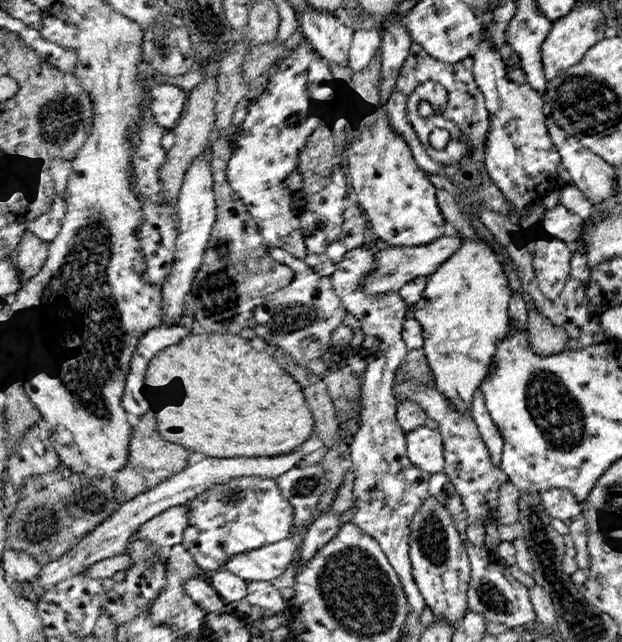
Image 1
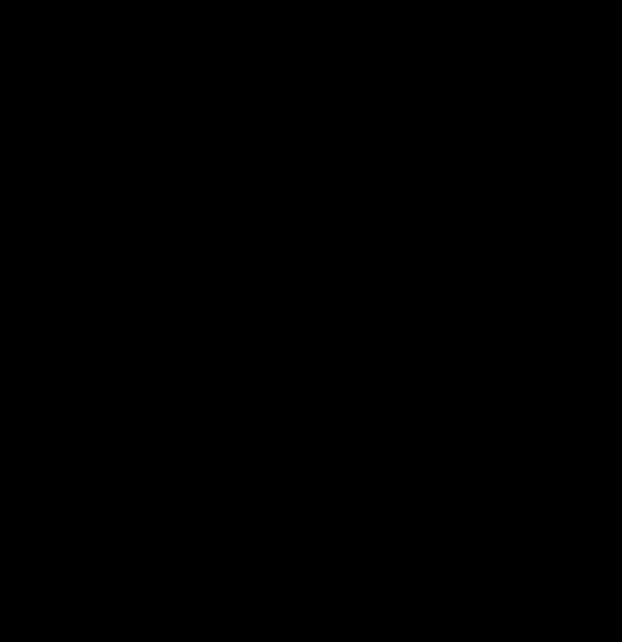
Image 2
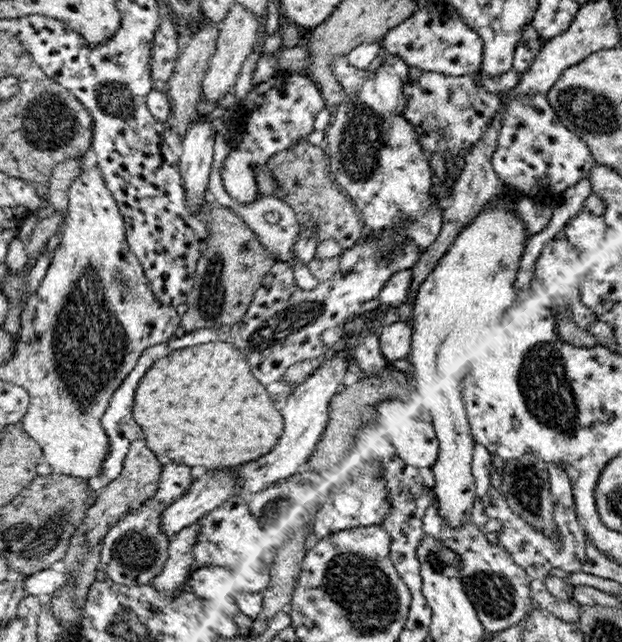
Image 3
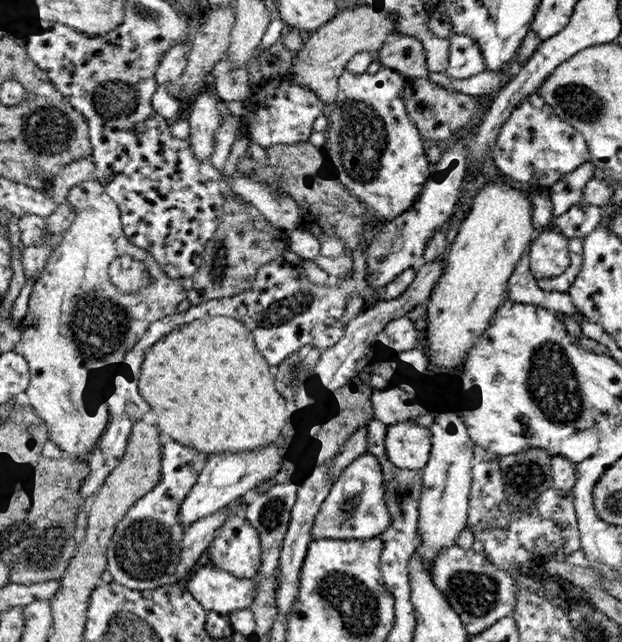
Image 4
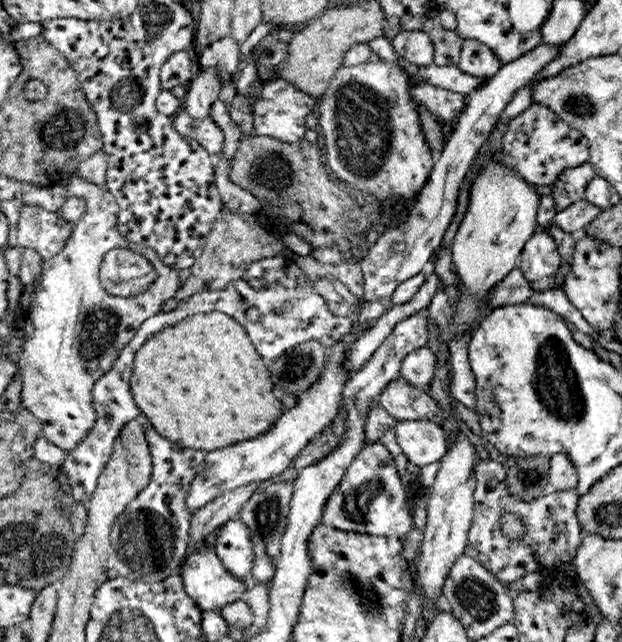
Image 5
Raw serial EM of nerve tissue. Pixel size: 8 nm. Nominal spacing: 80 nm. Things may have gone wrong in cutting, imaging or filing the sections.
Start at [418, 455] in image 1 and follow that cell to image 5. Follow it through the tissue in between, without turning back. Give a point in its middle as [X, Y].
[422, 441]

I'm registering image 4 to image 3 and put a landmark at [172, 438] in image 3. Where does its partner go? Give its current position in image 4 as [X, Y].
[183, 417]

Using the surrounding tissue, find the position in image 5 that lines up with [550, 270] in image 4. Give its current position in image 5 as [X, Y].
[545, 269]

